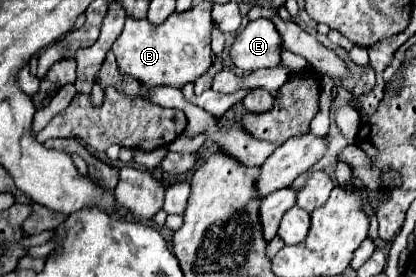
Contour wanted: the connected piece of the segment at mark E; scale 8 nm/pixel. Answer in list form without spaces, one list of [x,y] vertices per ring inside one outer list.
[[[250,21],[230,47],[230,57],[238,69],[252,73],[262,67],[278,67],[282,39],[272,21]]]

